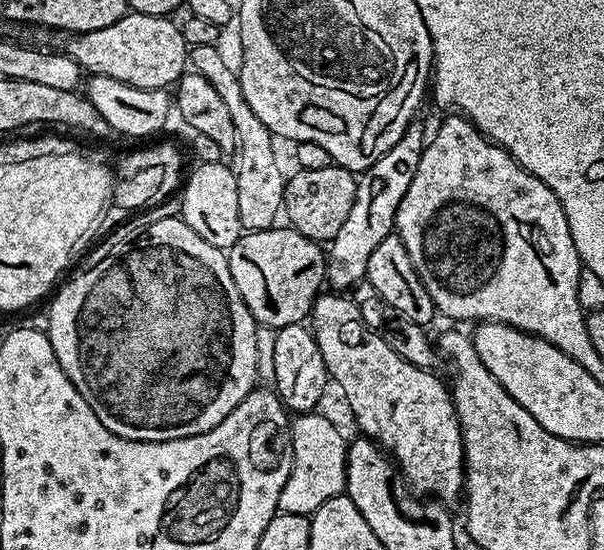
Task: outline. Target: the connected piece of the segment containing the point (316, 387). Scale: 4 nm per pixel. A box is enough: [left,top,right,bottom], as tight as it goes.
[272,322,330,415]

